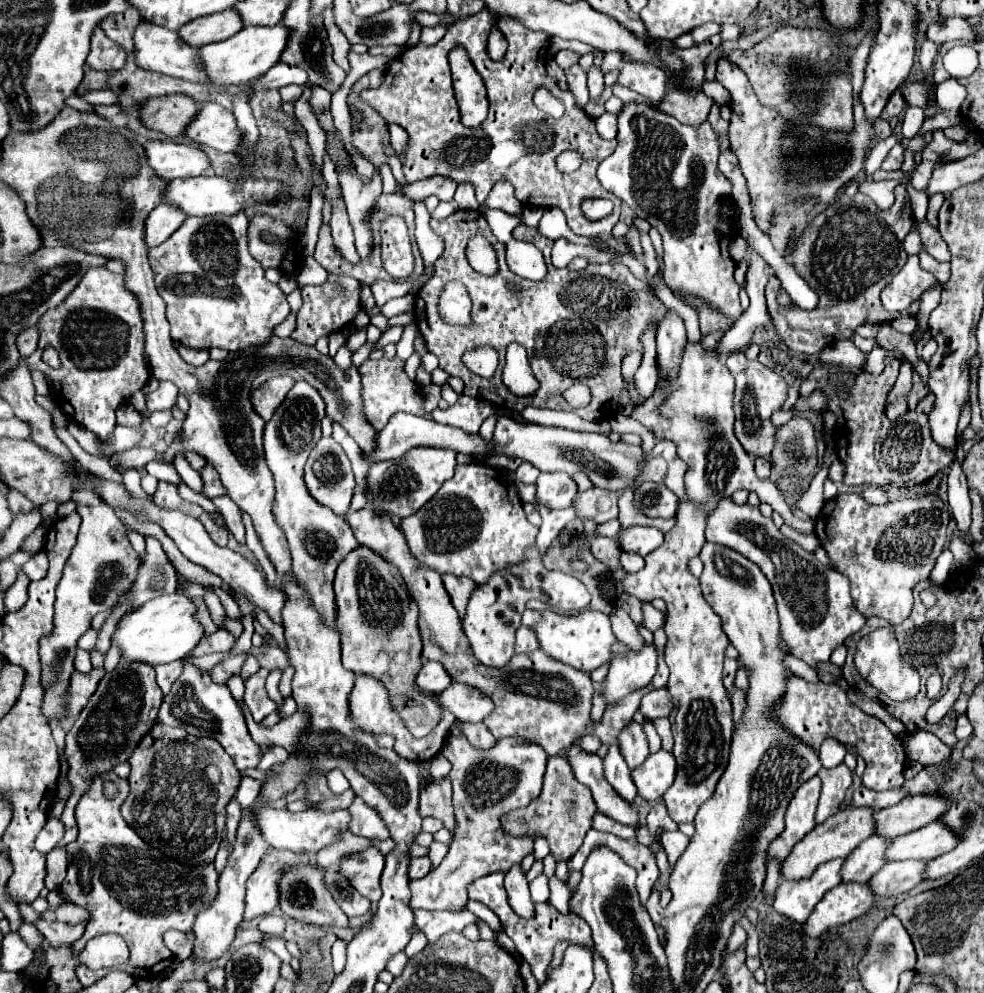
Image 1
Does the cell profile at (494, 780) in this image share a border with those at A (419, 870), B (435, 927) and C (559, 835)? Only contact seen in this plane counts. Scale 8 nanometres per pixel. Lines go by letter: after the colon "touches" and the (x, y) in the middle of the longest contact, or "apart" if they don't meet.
A: touches (420, 878)
B: touches (438, 910)
C: touches (524, 806)

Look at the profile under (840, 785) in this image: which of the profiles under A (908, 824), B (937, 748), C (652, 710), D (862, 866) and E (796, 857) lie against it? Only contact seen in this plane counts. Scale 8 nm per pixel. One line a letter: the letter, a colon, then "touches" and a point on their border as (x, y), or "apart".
A: apart
B: apart
C: apart
D: apart
E: touches (829, 816)

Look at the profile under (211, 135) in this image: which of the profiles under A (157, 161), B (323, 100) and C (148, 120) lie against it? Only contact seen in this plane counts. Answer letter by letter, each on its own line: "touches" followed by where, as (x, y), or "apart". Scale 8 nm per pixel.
A: touches (192, 142)
B: apart
C: touches (189, 122)

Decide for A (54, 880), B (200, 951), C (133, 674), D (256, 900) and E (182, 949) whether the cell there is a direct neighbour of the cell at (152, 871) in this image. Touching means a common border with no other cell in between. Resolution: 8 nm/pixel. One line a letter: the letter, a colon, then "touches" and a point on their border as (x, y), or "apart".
A: touches (66, 868)
B: touches (207, 904)
C: touches (77, 802)
D: apart
E: touches (166, 946)

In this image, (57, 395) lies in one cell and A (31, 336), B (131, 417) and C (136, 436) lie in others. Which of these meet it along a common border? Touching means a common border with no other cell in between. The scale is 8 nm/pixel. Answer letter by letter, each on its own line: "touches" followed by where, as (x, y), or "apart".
A: touches (37, 343)
B: touches (116, 411)
C: touches (111, 436)

